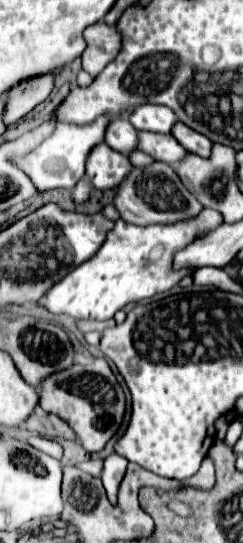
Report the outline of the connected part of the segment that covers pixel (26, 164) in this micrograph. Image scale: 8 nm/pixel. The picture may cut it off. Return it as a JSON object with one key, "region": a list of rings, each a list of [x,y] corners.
{"region":[[[100,116],[98,120],[86,124],[86,126],[76,126],[76,124],[66,124],[60,122],[56,124],[52,136],[48,136],[34,152],[30,152],[26,158],[18,160],[18,166],[30,176],[30,180],[36,184],[38,190],[52,190],[52,188],[68,188],[72,190],[80,178],[84,176],[84,162],[90,150],[104,142],[104,132],[110,116]]]}

